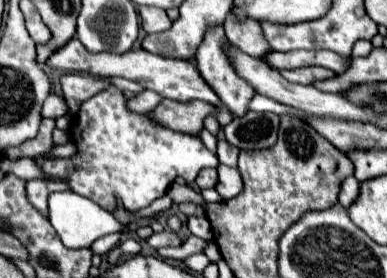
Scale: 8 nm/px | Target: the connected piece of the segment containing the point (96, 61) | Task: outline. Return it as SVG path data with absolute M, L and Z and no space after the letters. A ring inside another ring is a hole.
M76 37L70 39L64 47L60 47L50 59L48 65L54 69L62 69L62 71L82 71L82 73L92 73L92 75L100 75L100 77L126 77L130 81L140 83L146 89L152 89L156 93L160 93L166 99L176 99L176 101L192 101L192 99L200 99L212 105L222 105L220 99L216 97L216 93L208 87L208 83L202 79L202 75L198 73L194 61L184 61L184 59L166 59L160 55L152 55L148 51L126 51L124 55L116 55L110 51L104 53L90 53Z

